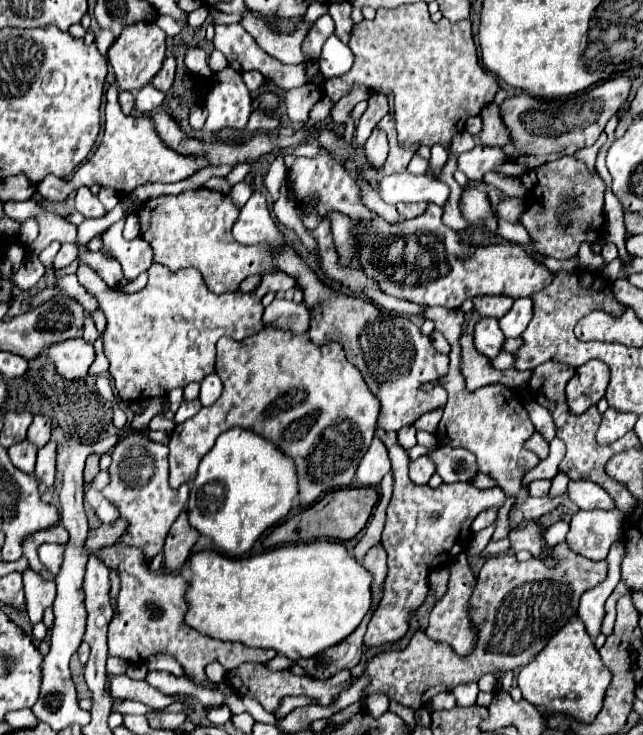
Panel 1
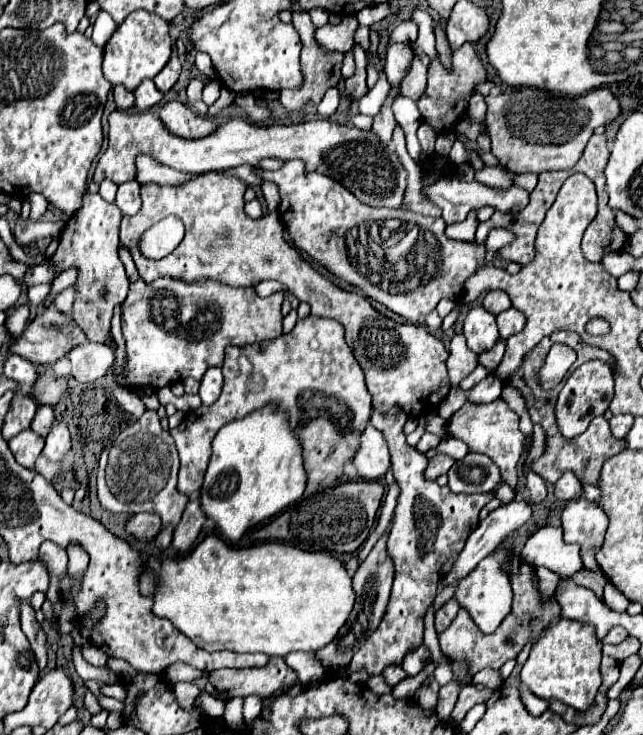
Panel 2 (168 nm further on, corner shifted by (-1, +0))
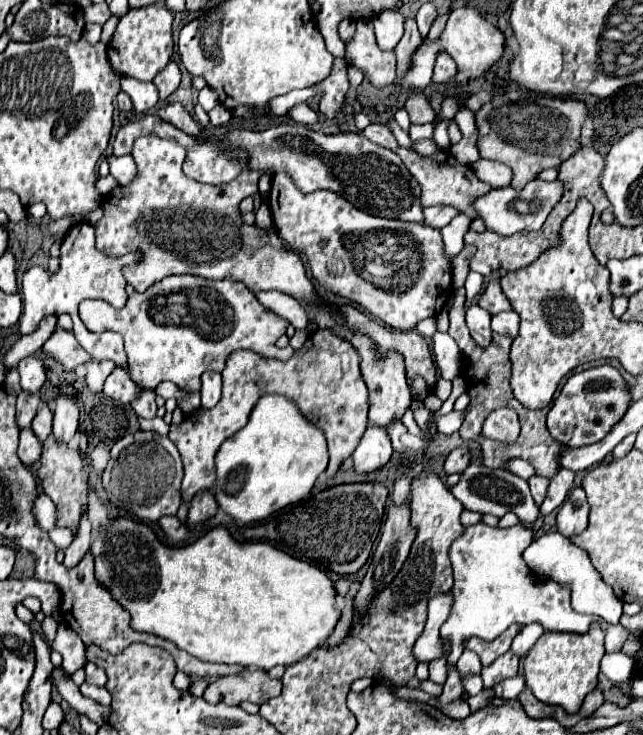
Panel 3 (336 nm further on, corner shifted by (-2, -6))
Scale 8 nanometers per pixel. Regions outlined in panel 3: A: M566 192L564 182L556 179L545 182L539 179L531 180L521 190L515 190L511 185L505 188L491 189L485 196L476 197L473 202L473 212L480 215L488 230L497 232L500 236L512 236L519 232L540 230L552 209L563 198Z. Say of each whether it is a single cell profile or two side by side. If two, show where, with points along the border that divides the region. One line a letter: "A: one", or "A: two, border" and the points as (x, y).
A: one

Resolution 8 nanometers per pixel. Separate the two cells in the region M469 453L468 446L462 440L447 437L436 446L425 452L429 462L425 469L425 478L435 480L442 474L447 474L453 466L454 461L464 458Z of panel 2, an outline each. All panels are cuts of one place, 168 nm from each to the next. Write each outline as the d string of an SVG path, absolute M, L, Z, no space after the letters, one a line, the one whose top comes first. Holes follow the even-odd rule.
M447 437L445 440L442 439L438 446L430 448L430 450L425 452L425 455L426 459L432 459L440 454L445 454L445 456L450 456L453 460L458 461L468 453L469 449L465 442L456 438Z
M440 454L435 458L429 459L425 469L425 478L436 481L438 476L442 476L442 474L447 474L449 472L454 461L453 458L445 456L445 454Z

